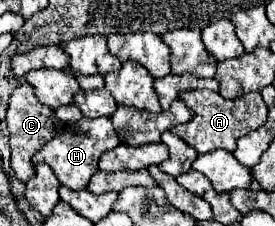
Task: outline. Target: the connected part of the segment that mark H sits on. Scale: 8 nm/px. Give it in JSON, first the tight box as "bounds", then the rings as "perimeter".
{"bounds":[31,116,119,190],"perimeter":[[[101,116],[101,118],[81,118],[79,122],[71,124],[63,134],[55,136],[53,140],[49,140],[37,154],[33,154],[31,162],[33,164],[49,164],[53,174],[57,176],[57,180],[71,188],[71,190],[85,190],[91,176],[97,172],[97,162],[99,156],[105,150],[113,150],[115,146],[119,146],[119,138],[117,132],[111,124],[109,118]]]}

